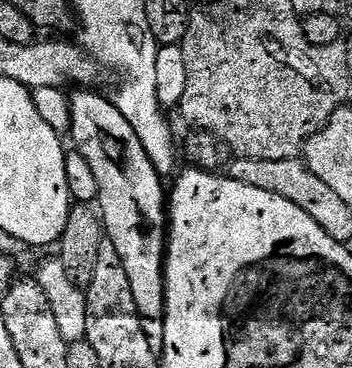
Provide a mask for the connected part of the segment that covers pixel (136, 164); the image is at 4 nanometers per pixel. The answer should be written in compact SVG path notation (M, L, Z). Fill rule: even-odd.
M81 88L77 95L72 95L69 104L69 125L71 127L71 135L73 134L72 145L83 156L83 160L87 160L87 164L93 173L92 185L97 185L97 202L99 207L99 222L103 227L104 237L111 240L111 244L115 244L115 252L119 252L119 260L123 260L123 272L127 272L127 284L131 284L131 296L133 297L133 310L143 324L143 332L149 338L149 342L154 348L159 348L162 344L163 332L165 331L165 276L163 267L165 264L165 243L167 241L167 190L161 187L161 178L157 175L159 170L158 163L149 159L147 152L143 152L143 144L139 144L139 136L135 136L135 128L131 128L131 124L127 124L127 120L123 117L123 112L119 112L116 101L112 97L104 98L101 94L89 90L93 88Z

